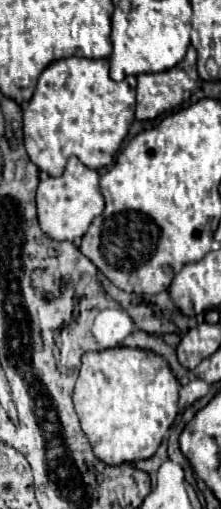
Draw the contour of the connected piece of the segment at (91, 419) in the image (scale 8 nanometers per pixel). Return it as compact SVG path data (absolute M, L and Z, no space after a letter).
M129 347L103 349L97 353L83 355L79 379L75 383L73 403L81 427L93 447L93 455L105 465L133 463L153 457L161 441L165 439L165 433L179 411L179 381L175 379L169 363L153 351L129 349Z

